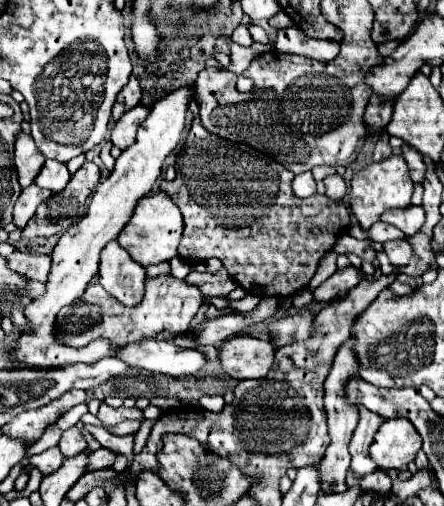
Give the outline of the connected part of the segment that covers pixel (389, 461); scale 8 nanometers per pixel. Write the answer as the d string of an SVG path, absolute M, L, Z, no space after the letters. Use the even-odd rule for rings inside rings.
M405 418L385 420L369 448L373 462L379 468L405 468L421 450L421 436Z

